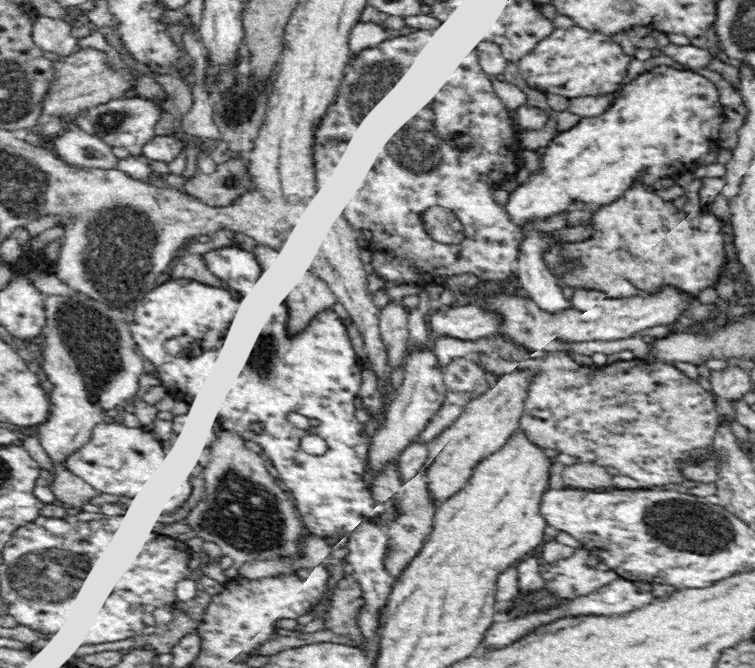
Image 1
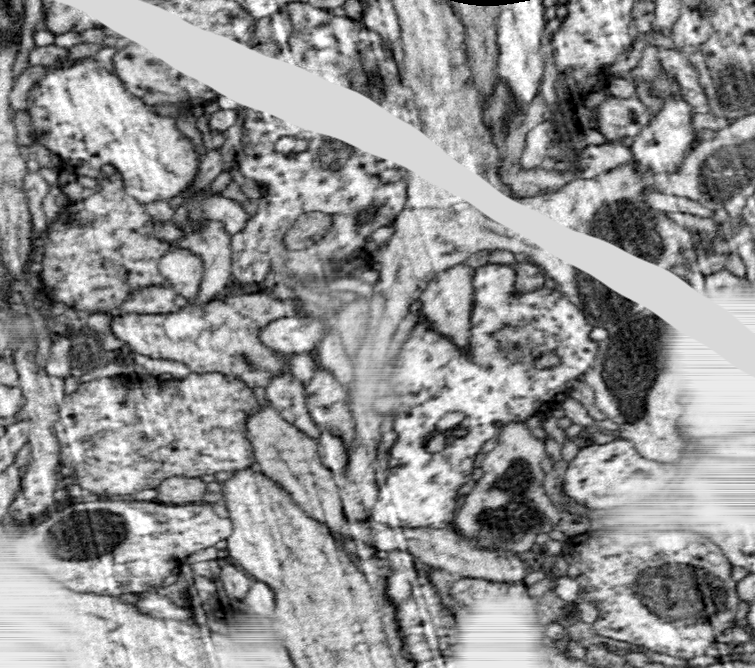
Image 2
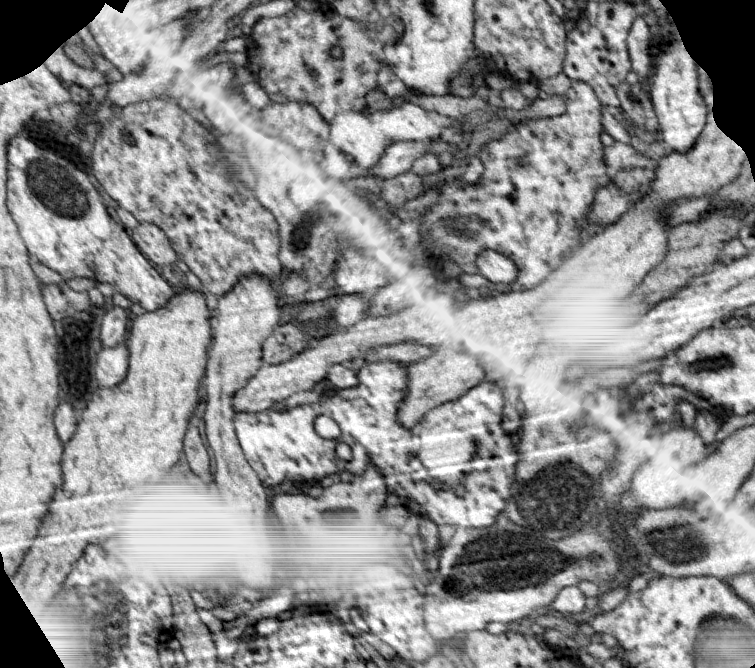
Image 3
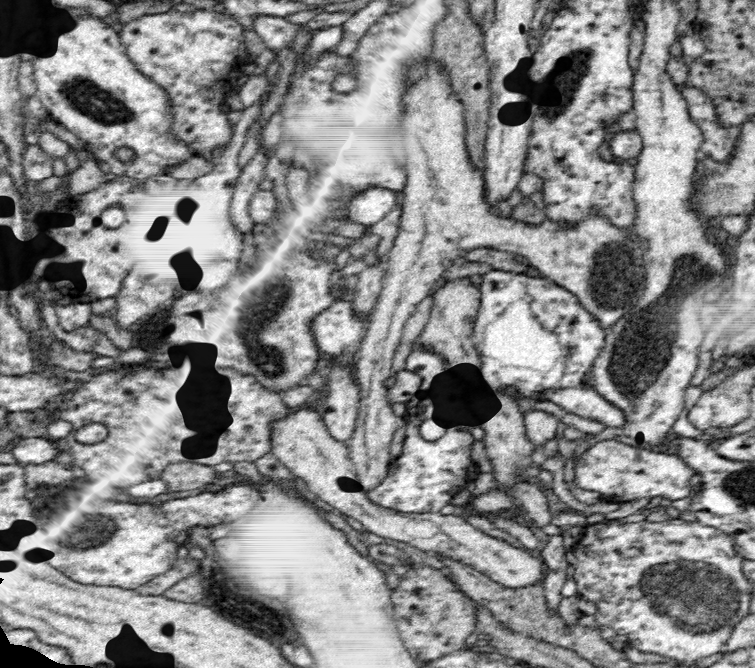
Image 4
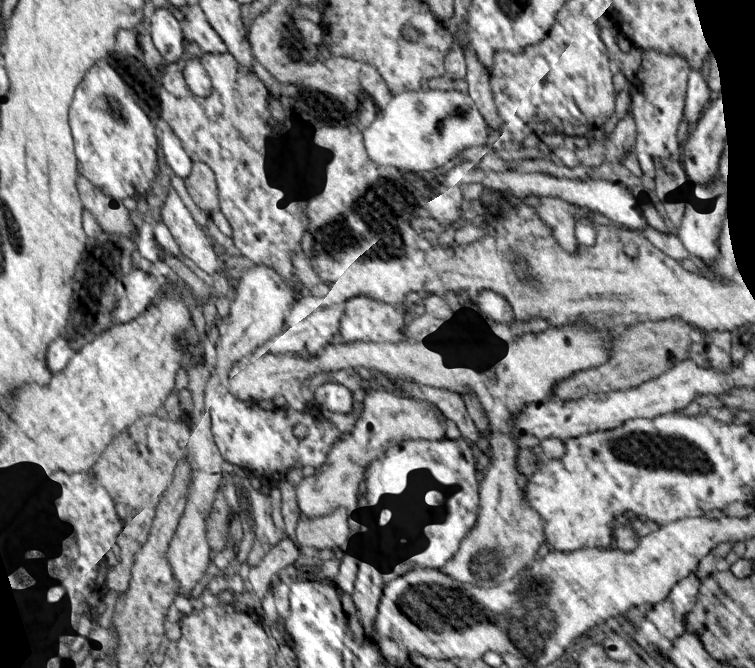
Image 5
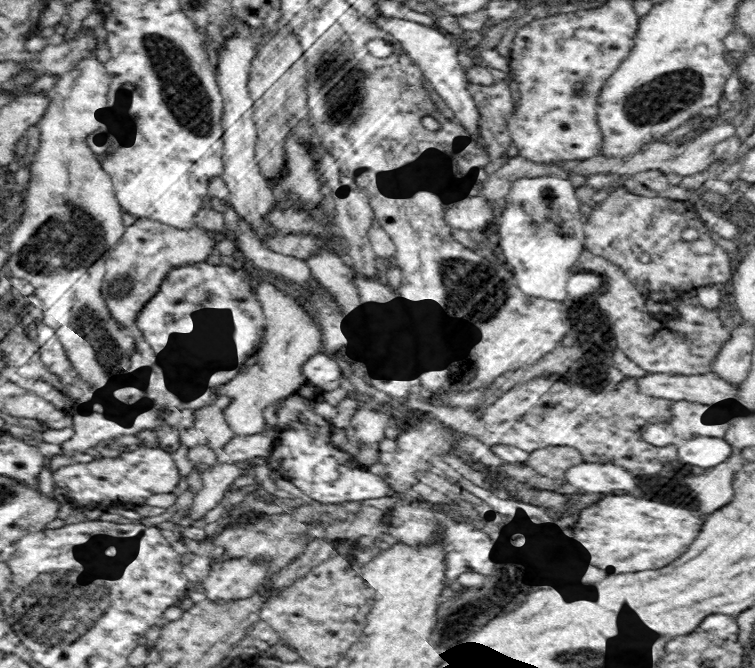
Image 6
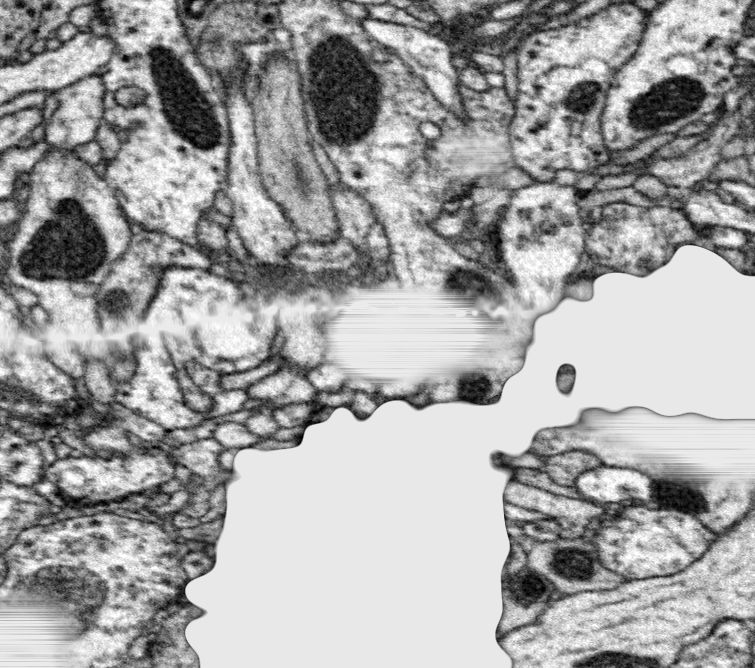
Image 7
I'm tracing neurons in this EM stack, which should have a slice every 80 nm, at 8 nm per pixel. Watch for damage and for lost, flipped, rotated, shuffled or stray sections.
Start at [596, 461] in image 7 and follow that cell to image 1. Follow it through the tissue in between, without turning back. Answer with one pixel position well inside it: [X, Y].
[585, 476]

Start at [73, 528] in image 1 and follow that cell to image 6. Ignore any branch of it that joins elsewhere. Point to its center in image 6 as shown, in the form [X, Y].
[80, 597]

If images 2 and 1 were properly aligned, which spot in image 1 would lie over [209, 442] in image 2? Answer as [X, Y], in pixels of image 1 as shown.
[556, 423]

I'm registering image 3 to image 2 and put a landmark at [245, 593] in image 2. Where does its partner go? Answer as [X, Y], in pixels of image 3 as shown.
[104, 352]

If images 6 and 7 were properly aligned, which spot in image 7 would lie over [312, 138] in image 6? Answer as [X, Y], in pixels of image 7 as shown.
[312, 145]

